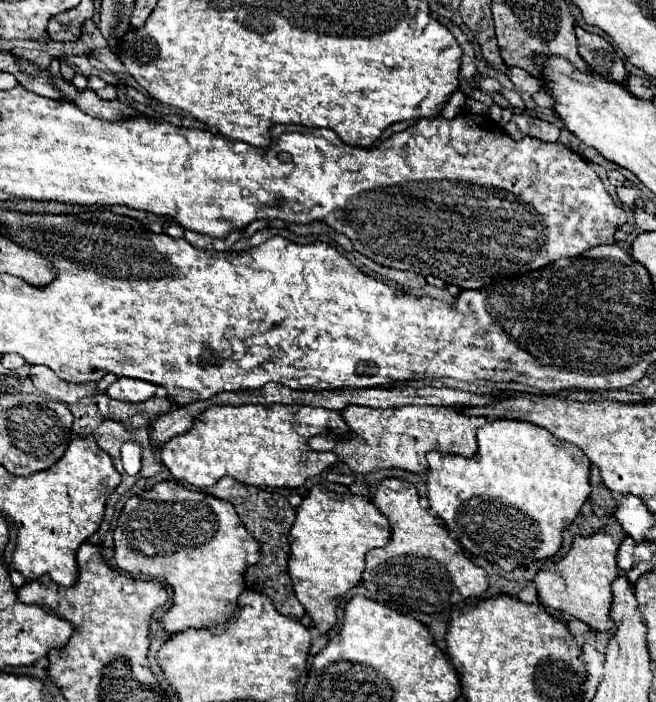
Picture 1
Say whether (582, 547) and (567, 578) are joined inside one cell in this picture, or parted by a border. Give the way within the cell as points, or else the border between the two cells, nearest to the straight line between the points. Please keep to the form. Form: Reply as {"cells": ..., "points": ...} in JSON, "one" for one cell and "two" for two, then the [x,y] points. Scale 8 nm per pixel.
{"cells":"one","points":[[578,563]]}

